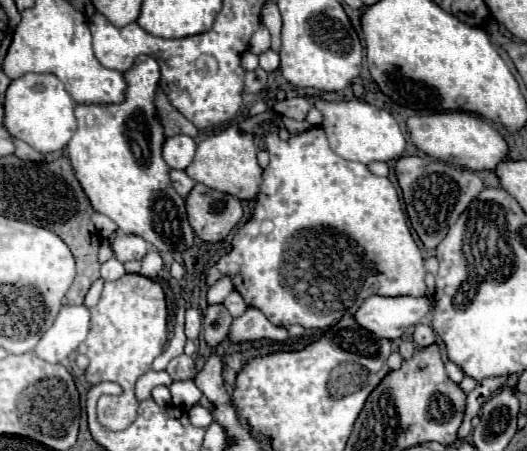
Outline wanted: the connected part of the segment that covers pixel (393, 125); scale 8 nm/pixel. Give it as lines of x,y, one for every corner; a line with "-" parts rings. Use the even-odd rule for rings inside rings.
317,98
314,106
323,112
323,128
329,138
329,146
333,152
343,156
345,160
355,160
361,164
371,164
371,162
389,162
401,158
405,152
405,136
397,124
397,120
381,110
375,108
367,102
351,100
351,102
333,102

